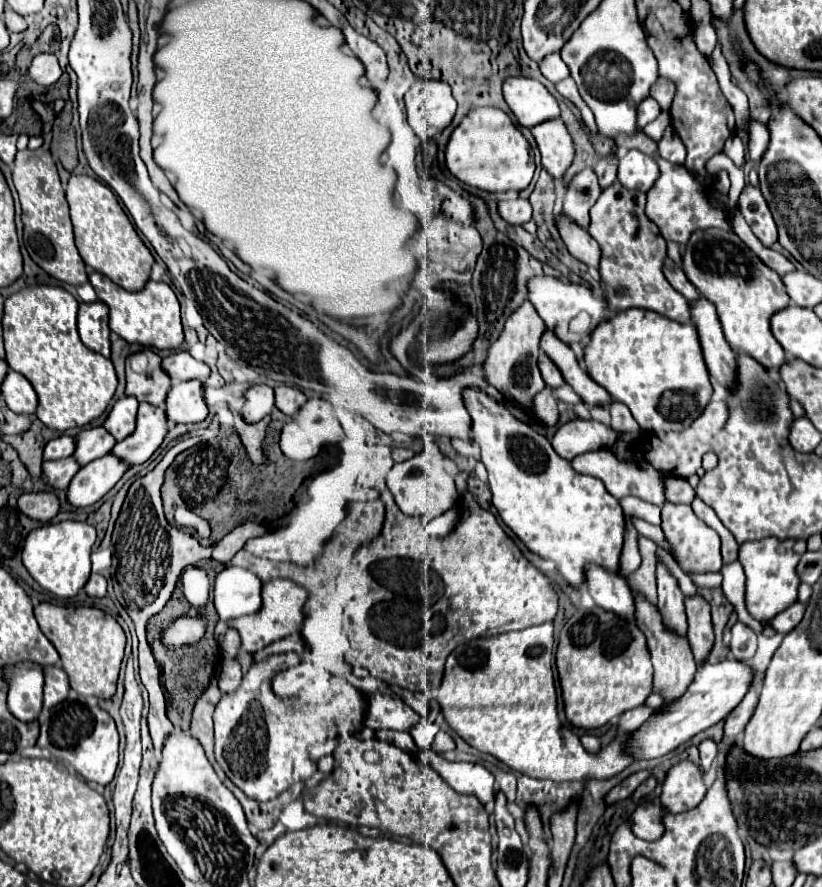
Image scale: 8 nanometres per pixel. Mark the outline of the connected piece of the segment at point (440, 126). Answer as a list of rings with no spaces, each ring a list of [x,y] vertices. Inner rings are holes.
[[[416,79],[404,97],[406,111],[410,113],[410,127],[416,133],[440,133],[450,125],[456,111],[456,101],[448,83]]]

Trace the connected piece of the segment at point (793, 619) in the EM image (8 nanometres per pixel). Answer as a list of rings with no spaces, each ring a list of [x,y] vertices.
[[[794,603],[790,605],[788,609],[784,609],[782,613],[778,613],[774,619],[770,619],[770,627],[780,633],[780,635],[786,635],[790,633],[790,629],[794,629],[798,625],[798,621],[802,619],[802,613],[804,613],[804,605],[802,603]]]

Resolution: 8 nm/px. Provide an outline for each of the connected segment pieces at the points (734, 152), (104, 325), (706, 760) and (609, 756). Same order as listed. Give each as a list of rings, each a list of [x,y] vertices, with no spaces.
[[[738,135],[730,137],[730,141],[726,141],[724,153],[726,153],[736,165],[740,165],[740,167],[744,165],[744,145],[742,145],[742,141],[740,141]]]
[[[102,301],[82,303],[78,309],[78,333],[82,343],[104,357],[110,357],[108,319],[110,319],[108,307]]]
[[[704,739],[704,741],[698,745],[698,751],[700,751],[702,767],[704,767],[704,771],[708,771],[708,769],[710,769],[712,759],[714,759],[714,757],[716,757],[716,753],[718,753],[714,739]]]
[[[552,623],[534,625],[522,631],[510,631],[492,637],[478,637],[470,643],[458,645],[446,659],[444,677],[440,689],[436,691],[436,701],[444,713],[448,725],[474,749],[490,753],[510,769],[534,779],[562,781],[590,781],[590,779],[610,779],[634,763],[626,749],[628,733],[614,737],[614,741],[600,749],[598,753],[588,753],[580,737],[571,729],[560,725],[556,687],[554,687],[554,635]]]

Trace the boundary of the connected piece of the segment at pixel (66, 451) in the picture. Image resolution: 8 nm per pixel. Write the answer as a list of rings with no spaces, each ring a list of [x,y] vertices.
[[[62,435],[58,439],[52,439],[44,447],[44,461],[54,461],[54,459],[64,459],[70,457],[74,451],[74,439],[68,435]]]

